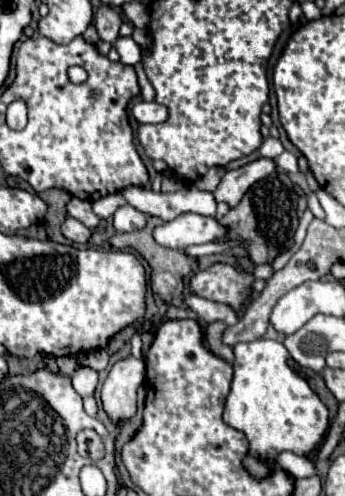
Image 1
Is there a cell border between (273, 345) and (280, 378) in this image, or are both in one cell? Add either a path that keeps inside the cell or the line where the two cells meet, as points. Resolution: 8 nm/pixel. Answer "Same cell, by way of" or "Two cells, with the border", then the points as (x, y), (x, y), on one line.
Same cell, by way of (280, 375)

